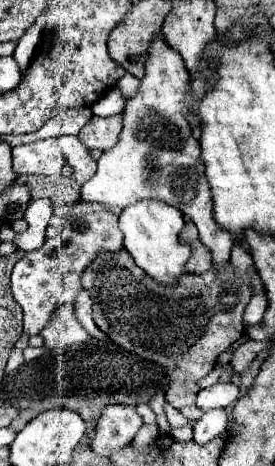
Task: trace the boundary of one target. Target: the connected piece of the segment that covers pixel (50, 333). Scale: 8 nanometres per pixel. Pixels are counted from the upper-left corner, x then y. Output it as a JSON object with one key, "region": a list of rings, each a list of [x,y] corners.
{"region":[[[64,303],[56,309],[50,323],[40,331],[40,337],[44,339],[44,345],[48,349],[82,345],[84,341],[90,339],[88,333],[78,323],[78,319],[74,315],[74,305],[70,305],[70,303]]]}

